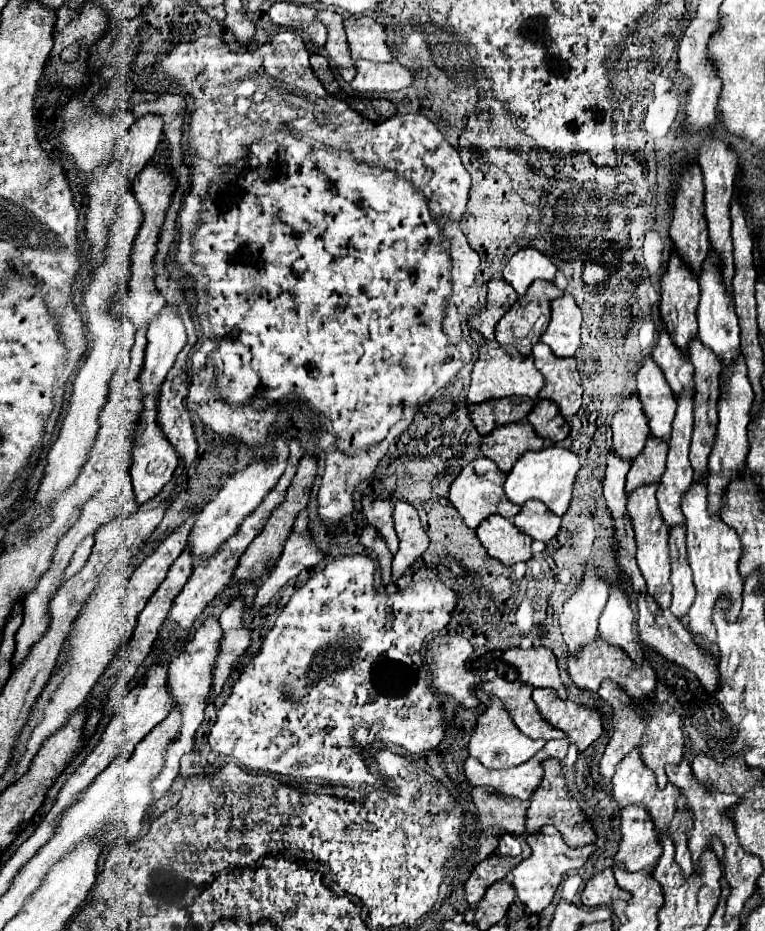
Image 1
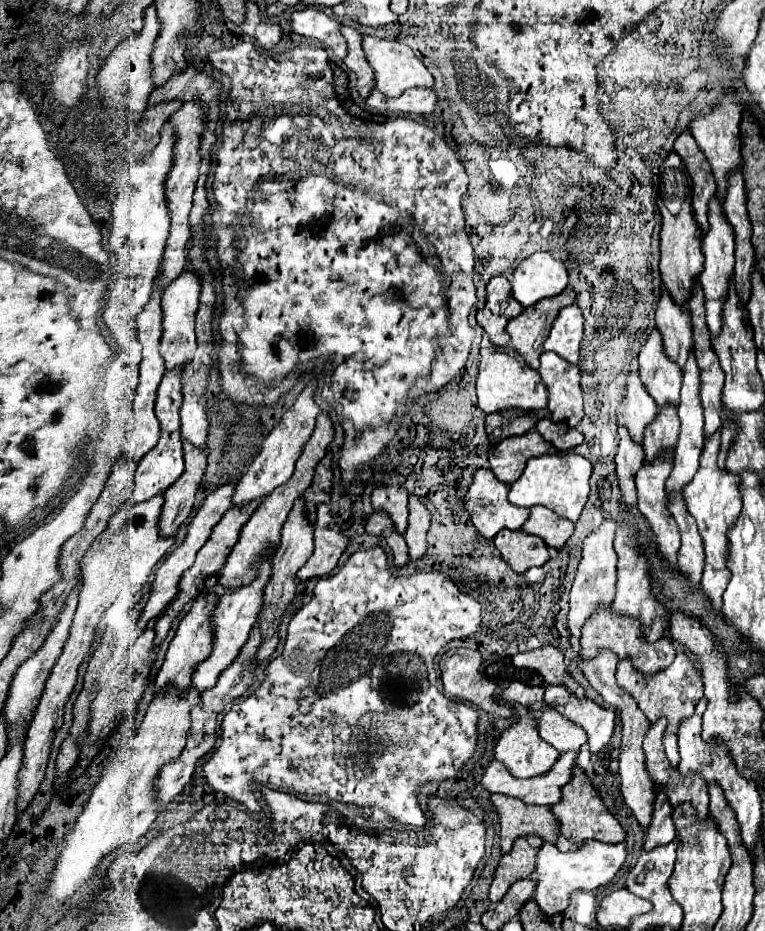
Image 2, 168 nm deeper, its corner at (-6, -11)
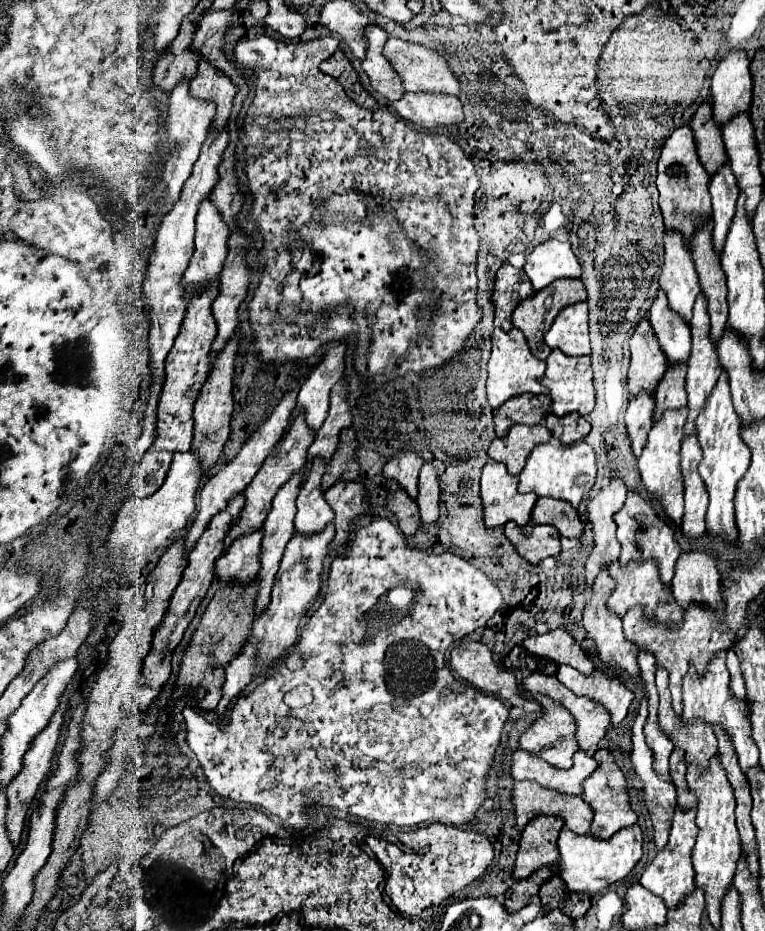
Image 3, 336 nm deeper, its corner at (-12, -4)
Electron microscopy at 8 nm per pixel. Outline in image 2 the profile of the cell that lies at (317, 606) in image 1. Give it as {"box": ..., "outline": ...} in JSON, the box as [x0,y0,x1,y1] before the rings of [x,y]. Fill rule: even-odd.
{"box":[203,548,481,831],"outline":[[[371,548],[371,550],[359,550],[355,552],[347,564],[329,578],[321,578],[313,590],[313,598],[291,618],[289,628],[287,628],[287,640],[283,646],[281,656],[277,656],[267,672],[265,672],[265,682],[261,684],[261,688],[257,688],[249,698],[245,698],[243,702],[237,702],[227,714],[225,714],[225,722],[223,722],[223,730],[221,730],[221,742],[217,746],[217,750],[211,752],[209,760],[203,766],[205,778],[209,782],[209,786],[215,792],[225,794],[227,798],[245,804],[251,812],[261,814],[263,808],[267,808],[264,803],[260,803],[259,808],[253,790],[251,790],[251,780],[255,786],[267,786],[267,782],[281,792],[293,792],[293,794],[327,794],[331,800],[337,802],[345,802],[346,819],[352,821],[359,829],[364,831],[376,830],[421,830],[425,828],[428,822],[428,816],[425,809],[419,804],[419,790],[425,784],[439,784],[447,778],[455,778],[459,774],[459,770],[463,768],[465,762],[469,762],[475,754],[475,746],[477,746],[477,720],[479,714],[473,706],[463,704],[463,702],[451,702],[443,696],[443,692],[437,688],[437,672],[435,672],[435,656],[441,652],[441,648],[445,644],[449,644],[451,640],[457,638],[467,638],[471,636],[481,624],[481,604],[477,600],[473,600],[471,596],[467,596],[465,592],[459,590],[459,586],[445,576],[443,572],[415,572],[409,576],[401,576],[397,572],[389,570],[387,564],[387,554],[383,548]],[[451,706],[455,706],[451,710]],[[231,718],[231,720],[229,720]],[[229,738],[237,738],[239,742],[229,742]],[[355,812],[363,813],[363,816],[356,818]],[[363,819],[363,821],[361,821]],[[365,819],[365,820],[364,820]]]}

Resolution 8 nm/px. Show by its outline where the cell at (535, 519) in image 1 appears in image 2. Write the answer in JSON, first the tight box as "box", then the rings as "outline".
{"box":[523,506,573,548],"outline":[[[535,506],[535,508],[531,508],[531,514],[529,514],[527,522],[523,524],[523,530],[527,534],[543,538],[547,542],[547,546],[563,548],[563,544],[573,534],[573,522],[557,516],[553,510],[549,510],[545,506]]]}

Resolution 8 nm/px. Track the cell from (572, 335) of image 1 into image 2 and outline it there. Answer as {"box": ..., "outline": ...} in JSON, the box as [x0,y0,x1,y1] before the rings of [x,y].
{"box":[543,304,583,364],"outline":[[[571,304],[571,306],[565,306],[557,314],[543,348],[557,352],[561,358],[565,358],[571,364],[577,364],[579,350],[581,350],[581,338],[583,338],[581,308],[577,304]]]}

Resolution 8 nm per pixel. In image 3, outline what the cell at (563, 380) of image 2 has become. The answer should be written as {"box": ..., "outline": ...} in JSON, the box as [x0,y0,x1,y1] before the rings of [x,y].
{"box":[541,349,595,417],"outline":[[[553,349],[551,355],[547,357],[547,371],[545,377],[541,379],[543,385],[549,389],[551,395],[551,413],[557,417],[569,415],[569,413],[579,413],[581,417],[591,413],[595,405],[595,391],[591,383],[591,361],[589,357],[569,357],[559,349]]]}

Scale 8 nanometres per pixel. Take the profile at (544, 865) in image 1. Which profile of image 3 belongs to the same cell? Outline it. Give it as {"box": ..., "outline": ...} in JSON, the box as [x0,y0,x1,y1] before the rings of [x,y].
{"box":[557,825,641,893],"outline":[[[631,825],[627,829],[617,831],[611,839],[595,839],[591,835],[575,835],[569,829],[561,829],[557,847],[559,847],[559,877],[565,883],[567,893],[599,893],[613,885],[615,881],[627,877],[627,873],[641,859],[641,829],[639,825]]]}

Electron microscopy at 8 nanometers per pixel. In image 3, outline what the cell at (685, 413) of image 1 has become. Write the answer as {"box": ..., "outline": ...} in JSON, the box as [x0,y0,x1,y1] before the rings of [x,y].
{"box":[685,295,721,437],"outline":[[[701,295],[695,301],[693,307],[693,319],[691,319],[691,337],[693,337],[693,349],[691,349],[691,357],[689,357],[689,365],[687,365],[687,423],[685,423],[685,437],[697,435],[697,427],[695,427],[695,419],[699,417],[699,413],[705,409],[707,397],[711,395],[721,371],[717,369],[719,365],[719,357],[713,349],[713,345],[709,345],[709,337],[705,337],[705,333],[709,333],[709,315],[705,315],[705,301],[701,301]]]}

